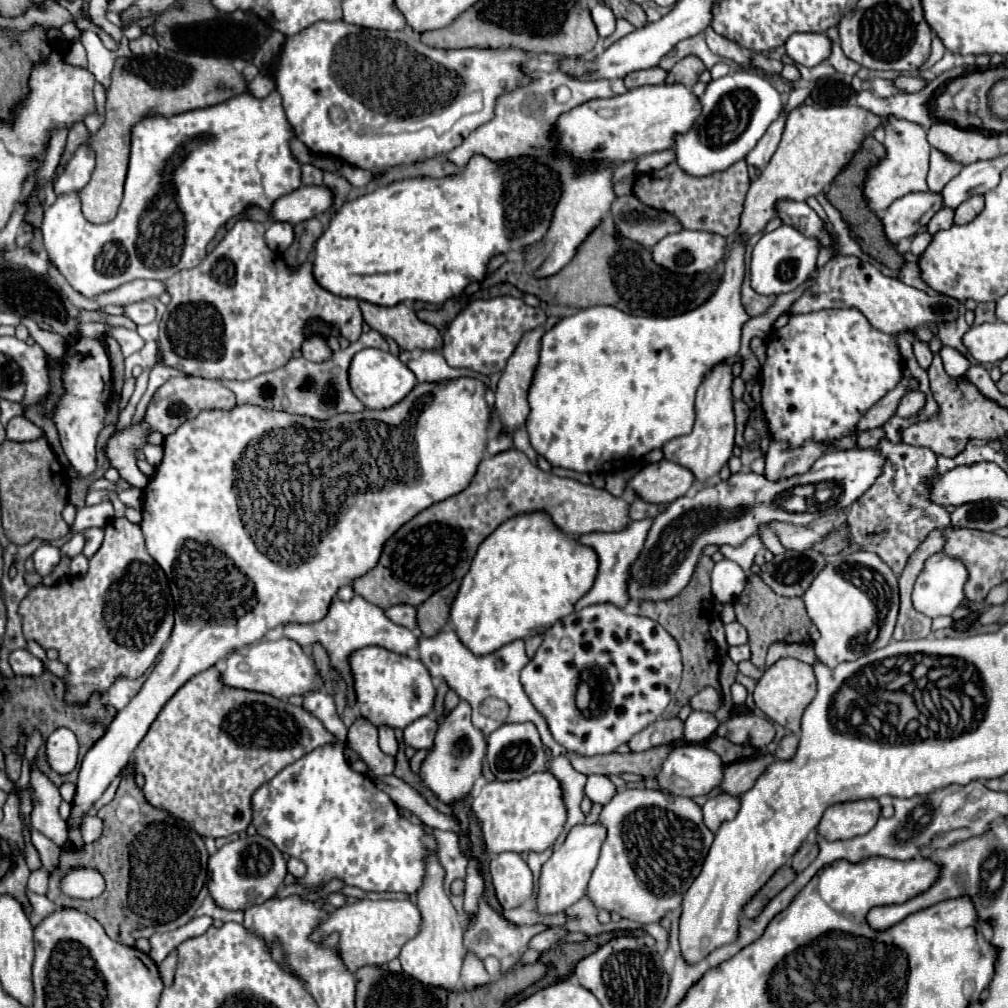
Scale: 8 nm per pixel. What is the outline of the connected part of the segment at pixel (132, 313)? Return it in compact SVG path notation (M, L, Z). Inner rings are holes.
M139 301L139 303L131 303L125 307L125 315L131 317L137 325L145 325L155 321L155 305L151 301Z

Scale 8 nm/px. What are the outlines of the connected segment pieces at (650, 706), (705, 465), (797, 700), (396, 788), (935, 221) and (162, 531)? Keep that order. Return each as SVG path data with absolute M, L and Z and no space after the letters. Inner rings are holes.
M611 603L591 605L559 619L551 629L545 631L541 647L521 671L523 689L529 695L531 703L535 703L535 707L547 719L547 725L555 741L563 745L567 751L587 757L613 753L619 745L627 743L631 735L639 733L649 723L659 719L669 701L673 699L673 695L677 693L679 681L681 681L681 655L671 635L659 623L643 619L639 615L627 615L621 609L611 607ZM583 675L585 681L591 681L593 689L591 717L585 717L575 707L575 691Z
M721 361L713 365L697 389L697 401L695 401L697 419L693 431L679 439L671 439L663 447L665 459L689 469L695 475L695 479L701 483L719 475L721 467L733 455L733 445L735 445L735 413L733 413L733 393L731 393L733 379L735 375L731 363Z
M779 659L773 667L769 667L763 677L757 681L757 687L753 691L753 699L755 705L775 723L779 723L781 727L785 727L787 731L799 735L799 723L801 723L801 715L807 707L807 703L811 703L811 699L815 697L815 673L811 665L805 665L797 659Z
M395 775L379 777L379 779L375 779L375 785L377 785L381 791L387 791L387 795L395 801L397 807L403 807L403 809L411 811L411 813L417 815L425 825L459 833L459 825L457 825L451 817L445 817L445 815L437 813L433 807L429 807L429 805L425 803L425 799L423 799L415 789L411 789L405 781L397 779Z
M943 207L941 211L937 211L937 213L931 217L931 221L929 221L929 225L927 225L927 233L929 233L929 235L935 235L937 231L949 229L951 225L953 225L953 209Z
M453 379L447 383L419 383L413 387L413 391L399 401L397 405L383 409L383 411L371 411L363 409L359 413L339 413L331 419L319 421L307 415L293 415L285 411L267 411L259 405L235 405L229 411L211 409L201 411L197 417L183 421L175 433L167 435L163 441L163 459L155 467L155 475L149 479L149 483L143 489L143 503L141 503L141 531L145 537L147 553L159 563L159 567L165 571L171 587L171 595L175 601L175 625L169 637L169 643L163 647L157 665L153 667L151 675L143 683L141 691L123 707L113 721L109 723L105 735L95 741L95 745L87 751L83 757L79 779L77 779L77 793L73 801L73 811L69 817L69 823L79 825L79 819L87 813L87 809L101 797L101 793L107 789L107 785L117 777L117 773L129 763L133 749L139 745L139 741L145 737L147 729L163 709L163 705L173 697L173 693L183 687L191 677L199 675L201 671L213 667L219 659L227 657L233 649L243 649L247 645L253 645L265 637L265 633L277 625L289 625L289 623L317 623L323 619L331 607L333 597L337 591L345 585L351 585L357 577L363 577L367 571L371 571L383 553L385 541L405 523L409 523L419 511L425 511L433 503L439 503L443 499L449 499L451 495L457 495L471 483L475 475L475 467L485 455L487 445L487 427L491 421L491 409L485 403L485 385L477 379Z

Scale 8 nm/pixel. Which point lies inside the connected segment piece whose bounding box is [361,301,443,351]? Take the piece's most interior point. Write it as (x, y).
(400, 323)

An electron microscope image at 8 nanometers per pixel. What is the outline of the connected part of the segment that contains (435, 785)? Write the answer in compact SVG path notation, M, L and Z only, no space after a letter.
M459 703L439 725L433 747L427 751L427 757L421 763L419 777L421 783L445 805L453 805L455 801L465 799L475 781L481 777L483 761L487 751L487 735L471 723L471 707L469 703Z

